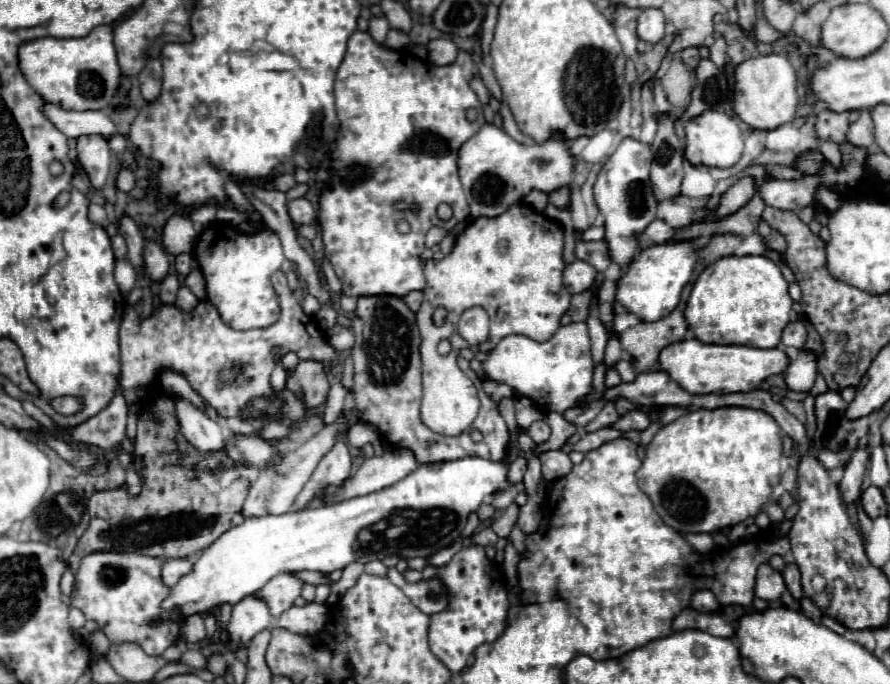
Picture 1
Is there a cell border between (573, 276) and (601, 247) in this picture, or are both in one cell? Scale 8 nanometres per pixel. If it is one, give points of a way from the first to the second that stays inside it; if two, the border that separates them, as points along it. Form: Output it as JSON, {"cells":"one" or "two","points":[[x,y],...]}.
{"cells":"two","points":[[576,259],[588,262],[589,264],[591,264],[591,266],[593,266],[593,268],[595,268],[595,270],[600,275]]}

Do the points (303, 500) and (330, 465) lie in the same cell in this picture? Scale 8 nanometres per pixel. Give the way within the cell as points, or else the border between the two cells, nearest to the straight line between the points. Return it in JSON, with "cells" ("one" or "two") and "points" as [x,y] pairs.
{"cells":"one","points":[[319,479]]}

